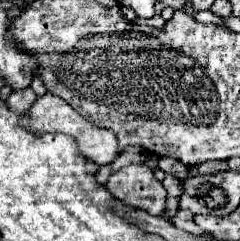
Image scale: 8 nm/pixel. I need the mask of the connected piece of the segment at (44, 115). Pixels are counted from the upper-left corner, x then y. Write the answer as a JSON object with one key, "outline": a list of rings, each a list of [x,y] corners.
{"outline":[[[49,92],[43,94],[43,96],[39,96],[35,100],[35,104],[31,106],[27,118],[23,120],[23,126],[27,126],[35,134],[43,134],[43,132],[55,134],[55,132],[63,132],[63,134],[73,136],[77,140],[77,144],[79,144],[79,152],[87,160],[91,160],[95,164],[111,164],[119,156],[119,152],[117,152],[119,150],[119,142],[117,142],[117,136],[115,136],[113,130],[95,126],[91,120],[83,118],[75,108],[71,108],[63,98],[59,98],[55,94],[49,94]]]}

